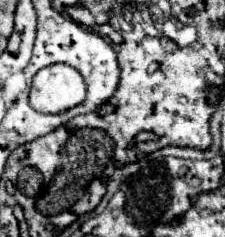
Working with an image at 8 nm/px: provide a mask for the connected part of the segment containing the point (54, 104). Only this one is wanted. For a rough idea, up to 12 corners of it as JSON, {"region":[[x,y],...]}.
{"region":[[56,63],[34,75],[30,105],[64,113],[86,99],[84,77]]}

